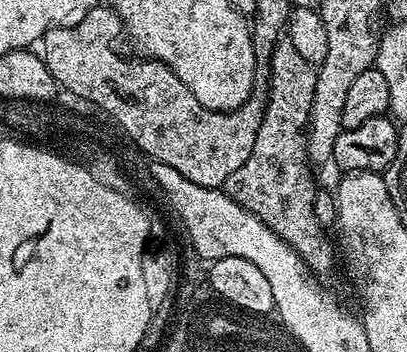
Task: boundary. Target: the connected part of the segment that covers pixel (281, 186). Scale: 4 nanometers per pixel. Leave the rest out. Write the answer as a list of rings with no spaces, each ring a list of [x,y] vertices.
[[[285,38],[276,40],[275,49],[271,51],[269,67],[271,77],[267,80],[267,88],[265,87],[263,117],[257,130],[257,140],[253,142],[253,154],[245,158],[245,166],[240,166],[238,170],[233,170],[233,174],[229,174],[229,178],[223,183],[222,191],[226,192],[229,198],[233,198],[233,202],[237,202],[242,208],[254,214],[265,226],[269,226],[273,234],[280,236],[301,257],[312,273],[320,274],[319,272],[325,271],[334,260],[337,260],[337,252],[333,244],[331,249],[331,244],[327,241],[328,233],[315,217],[317,187],[315,188],[314,182],[311,181],[311,172],[307,169],[309,164],[304,144],[318,71],[316,65],[305,62],[305,58],[297,54],[293,42]]]

